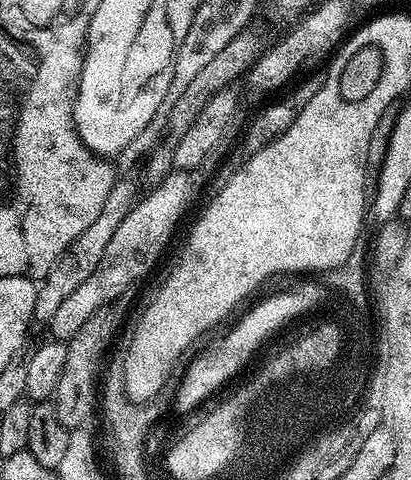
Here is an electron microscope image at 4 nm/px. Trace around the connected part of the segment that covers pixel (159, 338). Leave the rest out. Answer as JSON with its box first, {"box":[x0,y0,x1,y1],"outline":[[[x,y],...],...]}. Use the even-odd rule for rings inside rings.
{"box":[120,82,387,404],"outline":[[[325,82],[321,91],[311,96],[309,103],[299,112],[299,116],[271,144],[267,144],[261,150],[255,150],[242,167],[233,172],[226,186],[216,191],[209,202],[209,207],[201,214],[201,219],[193,226],[193,231],[189,234],[189,243],[185,246],[185,251],[181,254],[181,259],[177,262],[177,267],[165,278],[165,283],[157,290],[157,295],[145,306],[145,311],[141,314],[141,319],[137,322],[137,327],[133,330],[133,335],[129,338],[129,347],[125,350],[125,367],[122,368],[120,377],[123,379],[125,396],[138,404],[148,403],[156,399],[156,394],[165,386],[165,381],[169,378],[169,373],[177,366],[177,361],[189,350],[189,345],[196,340],[200,334],[208,332],[212,326],[217,326],[248,294],[253,294],[260,288],[261,282],[268,280],[272,274],[285,274],[288,270],[329,270],[332,266],[344,267],[350,255],[351,248],[359,243],[361,237],[361,221],[367,218],[367,191],[363,188],[363,176],[365,175],[365,161],[369,159],[369,145],[371,136],[375,132],[375,124],[379,124],[379,116],[387,109],[385,100],[373,92],[368,94],[365,101],[351,102],[348,98],[337,95],[335,84]]]}

